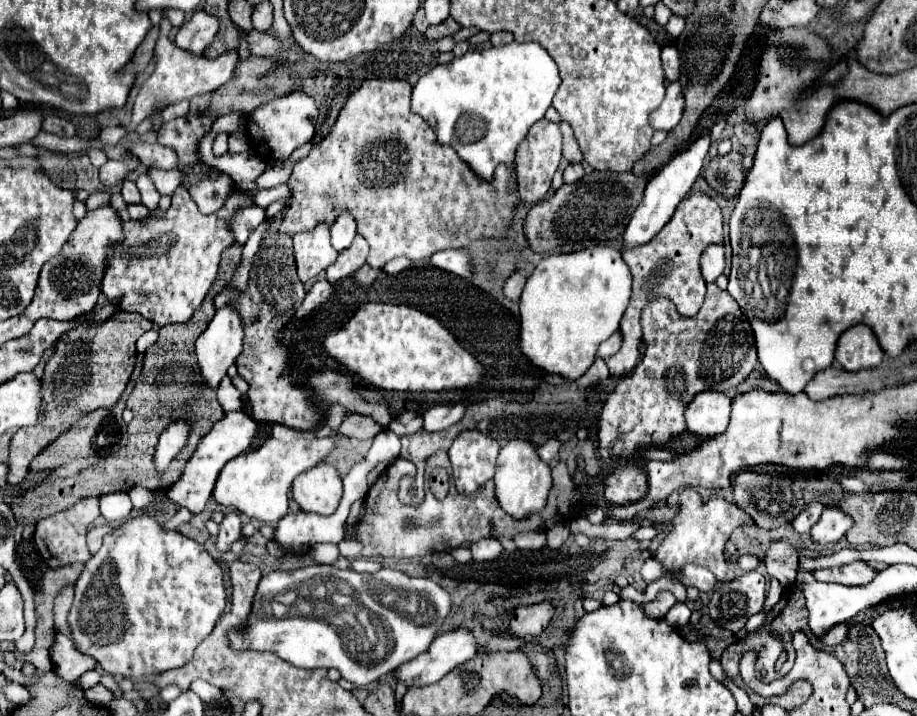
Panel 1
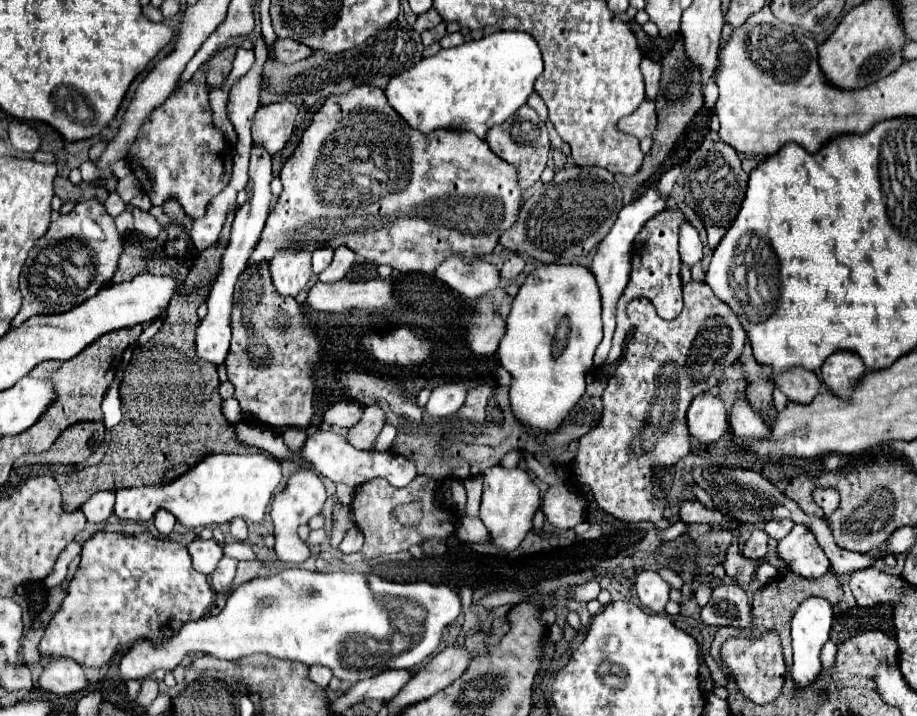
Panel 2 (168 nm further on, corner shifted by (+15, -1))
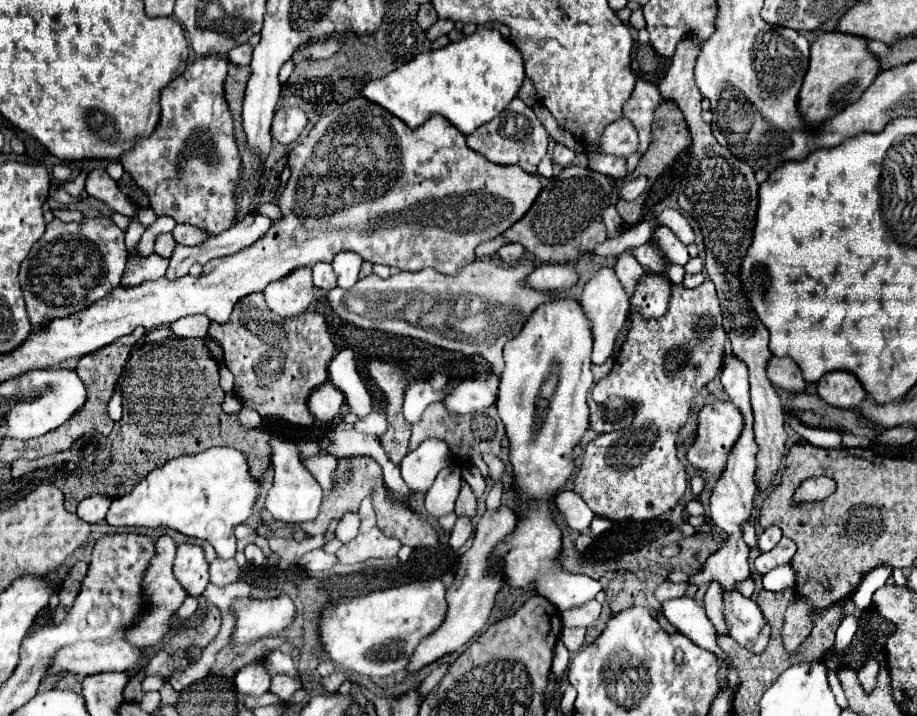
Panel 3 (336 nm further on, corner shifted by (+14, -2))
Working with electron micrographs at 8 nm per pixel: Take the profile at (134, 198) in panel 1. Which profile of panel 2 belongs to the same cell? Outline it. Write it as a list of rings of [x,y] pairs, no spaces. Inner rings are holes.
[[[131,208],[131,214],[135,218],[135,230],[149,236],[149,238],[157,238],[159,236],[159,222],[151,216],[151,214],[145,214],[143,210],[139,208]]]

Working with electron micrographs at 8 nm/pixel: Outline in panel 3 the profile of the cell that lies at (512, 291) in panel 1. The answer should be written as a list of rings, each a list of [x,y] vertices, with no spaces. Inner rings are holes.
[[[508,243],[506,247],[500,247],[500,249],[498,249],[498,255],[500,255],[500,259],[502,259],[506,265],[514,265],[522,258],[524,251],[522,245],[518,243]]]

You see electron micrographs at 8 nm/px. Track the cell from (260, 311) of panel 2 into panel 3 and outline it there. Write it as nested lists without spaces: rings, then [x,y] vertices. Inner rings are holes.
[[[252,293],[236,303],[226,325],[210,323],[208,335],[220,343],[224,351],[224,363],[234,375],[234,393],[244,405],[254,407],[260,417],[280,417],[294,425],[312,425],[314,415],[308,409],[310,391],[328,381],[328,363],[336,355],[336,347],[320,313],[306,311],[300,317],[280,319],[266,307],[262,293]]]

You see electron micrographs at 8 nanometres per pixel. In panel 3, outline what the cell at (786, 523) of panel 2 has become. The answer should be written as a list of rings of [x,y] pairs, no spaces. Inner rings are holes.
[[[772,525],[772,527],[764,529],[764,533],[758,537],[756,549],[758,549],[760,553],[766,553],[766,551],[770,551],[770,549],[774,547],[774,543],[778,543],[780,537],[782,537],[782,531],[780,531],[776,525]]]

